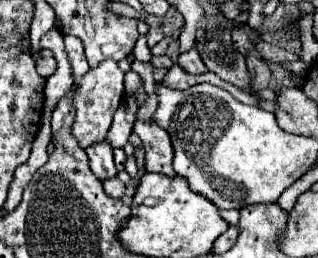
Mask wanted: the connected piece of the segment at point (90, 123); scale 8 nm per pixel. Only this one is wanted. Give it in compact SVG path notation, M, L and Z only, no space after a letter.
M106 59L96 69L90 69L84 75L84 79L80 81L80 87L76 91L76 99L74 99L76 121L72 127L72 133L78 139L82 149L86 149L92 143L98 143L100 139L106 137L106 133L112 125L112 115L118 109L118 105L122 103L122 99L124 99L124 71L118 67L116 61Z

